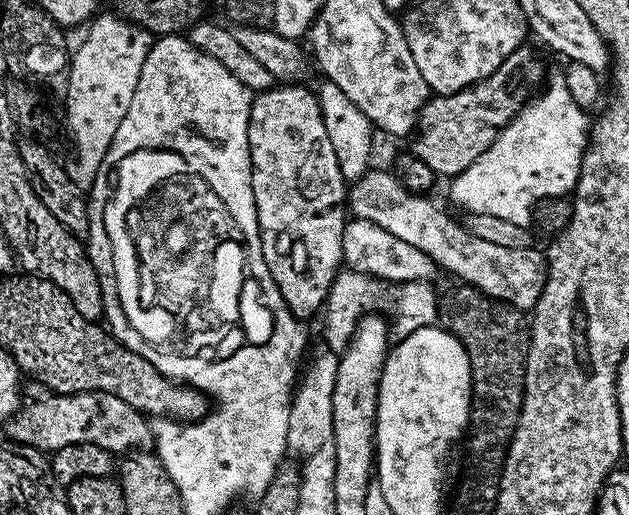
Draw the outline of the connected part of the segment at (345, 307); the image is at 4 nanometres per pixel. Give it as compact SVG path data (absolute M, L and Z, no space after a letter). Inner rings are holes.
M343 270L335 277L335 284L331 287L330 303L335 303L335 312L328 322L327 328L335 336L350 337L357 327L357 321L364 314L371 314L382 302L391 311L390 319L393 321L393 332L396 337L402 338L413 334L418 328L430 328L436 323L436 303L437 292L431 289L432 285L427 282L403 282L392 292L387 292L383 296L384 285L376 277L368 276L366 272L358 270Z

